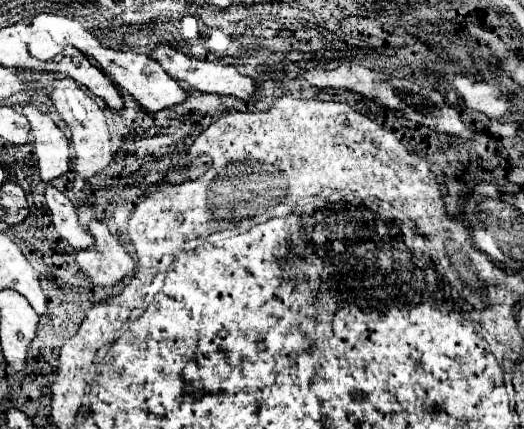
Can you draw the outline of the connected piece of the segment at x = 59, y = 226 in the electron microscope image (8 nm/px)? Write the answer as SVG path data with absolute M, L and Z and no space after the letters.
M48 189L46 205L50 209L52 223L64 241L68 241L76 251L88 251L94 247L96 241L80 223L76 205L64 193L60 193L58 189Z

